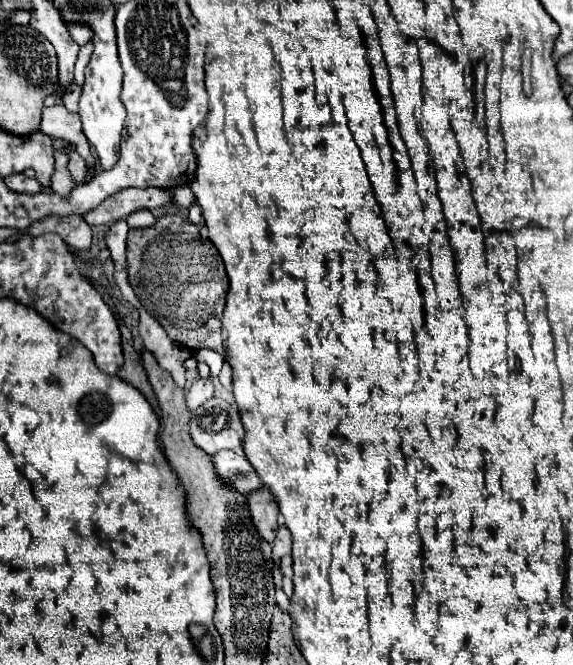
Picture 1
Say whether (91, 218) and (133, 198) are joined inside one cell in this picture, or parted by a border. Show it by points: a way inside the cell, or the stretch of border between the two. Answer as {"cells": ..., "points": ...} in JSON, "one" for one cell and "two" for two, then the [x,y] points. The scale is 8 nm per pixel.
{"cells":"one","points":[[113,205]]}

